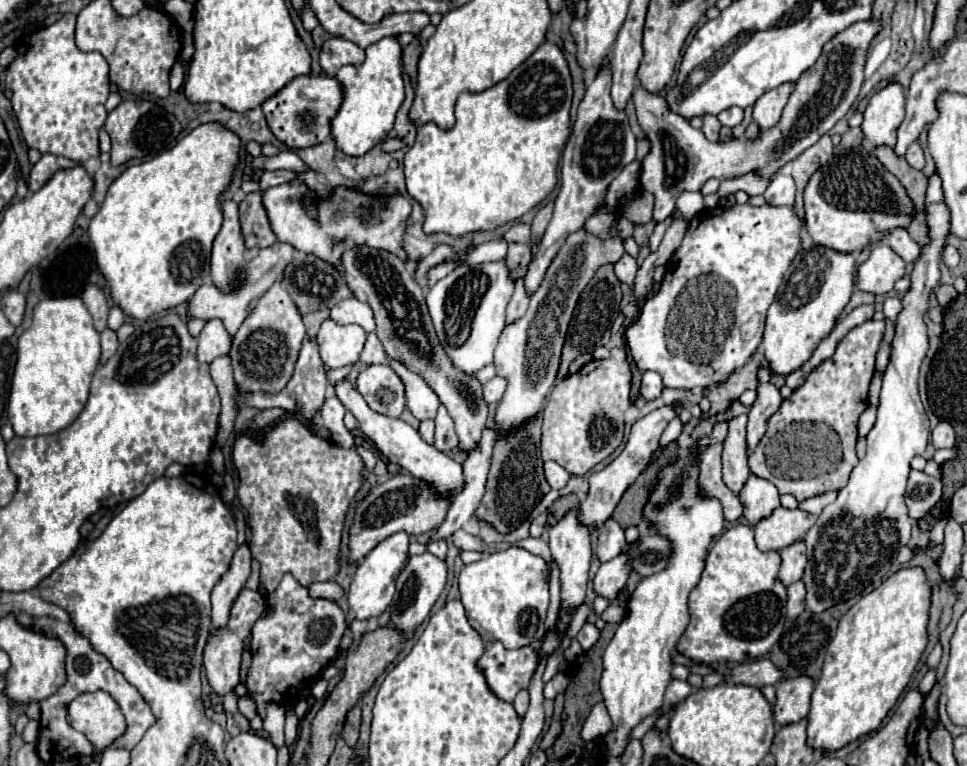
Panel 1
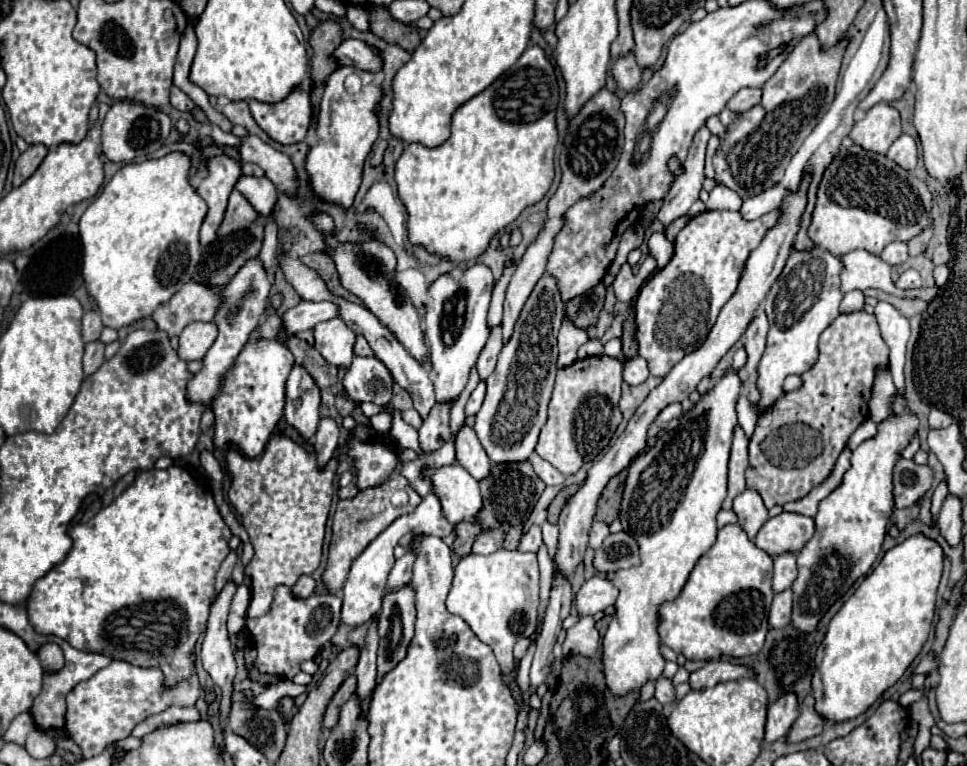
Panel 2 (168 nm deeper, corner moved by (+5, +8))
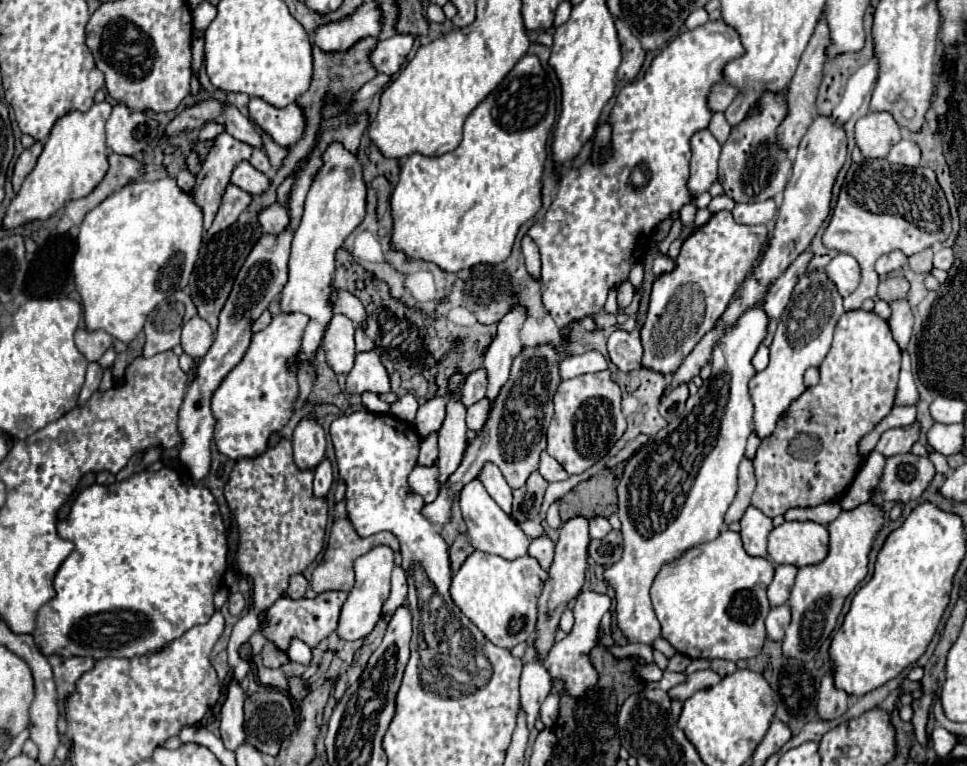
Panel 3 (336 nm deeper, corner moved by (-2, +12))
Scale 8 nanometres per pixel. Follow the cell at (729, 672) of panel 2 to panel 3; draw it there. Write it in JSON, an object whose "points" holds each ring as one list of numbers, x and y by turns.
{"points":[[694,671,692,675,688,675,680,685,672,687,668,691,670,699,678,699,678,701,686,701,692,693,700,691,700,689,706,689,706,687,712,687,714,683,720,681,720,675,716,675,714,671]]}

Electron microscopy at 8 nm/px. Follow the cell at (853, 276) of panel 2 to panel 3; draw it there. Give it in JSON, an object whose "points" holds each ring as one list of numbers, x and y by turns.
{"points":[[840,253,838,257,834,257,824,271,828,279,836,285,840,297,848,297,858,287,860,269,854,257,850,257,848,253]]}

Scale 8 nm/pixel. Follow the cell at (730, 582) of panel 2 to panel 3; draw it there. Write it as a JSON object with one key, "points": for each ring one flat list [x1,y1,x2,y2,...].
{"points":[[730,529,722,531,714,541,708,541,708,543,702,543,702,545,696,545,692,549,686,549,678,559,666,563,662,567,662,571,656,575,654,583,652,583,652,589,650,589,650,597,652,597,652,603,654,603,654,609,656,609,656,617,662,625,662,637,682,655,690,657,690,659,728,659,728,661,740,661,740,659,750,659,750,657,756,657,766,641,766,629,764,629,764,619,770,611,770,605,768,605,768,597,766,597,766,589,770,585,774,577,774,565,768,561,768,559,762,559,762,557,750,557,744,547,742,547,742,539,740,539,740,533,734,533]]}

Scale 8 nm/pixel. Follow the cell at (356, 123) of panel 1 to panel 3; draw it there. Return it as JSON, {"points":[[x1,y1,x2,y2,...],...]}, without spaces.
{"points":[[334,143,324,153,324,167,318,171,314,185,308,191,302,221,294,233,292,255,288,263,288,283,280,297,282,313,306,313,310,317,300,351,290,359,292,367,316,361,316,351,322,345,324,333,334,315,332,305,332,275,336,269,336,251,344,239,362,223,366,205,366,185,362,181,362,165,356,155]]}

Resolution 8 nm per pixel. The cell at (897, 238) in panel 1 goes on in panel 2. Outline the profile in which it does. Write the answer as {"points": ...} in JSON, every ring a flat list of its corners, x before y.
{"points":[[893,241,889,243,883,251,881,251,881,257,883,261,887,261,889,265,901,265,909,259,909,253,907,253,907,243,905,241]]}

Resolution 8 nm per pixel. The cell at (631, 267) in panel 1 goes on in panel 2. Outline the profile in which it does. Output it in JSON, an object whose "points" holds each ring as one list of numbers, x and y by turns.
{"points":[[629,263,621,265,621,269,619,269,619,273,615,275,615,281,613,281,613,289,615,289,617,299,619,301,631,301,637,295,639,287,641,287,641,283,635,281,631,265]]}

